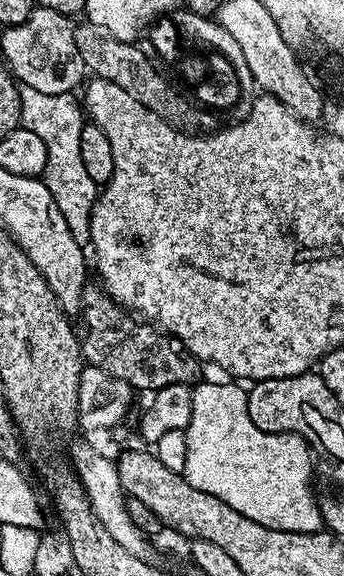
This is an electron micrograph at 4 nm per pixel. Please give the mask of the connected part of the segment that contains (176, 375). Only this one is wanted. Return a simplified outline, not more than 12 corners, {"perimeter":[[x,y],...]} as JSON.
{"perimeter":[[101,286],[82,358],[135,392],[199,382],[197,359]]}

